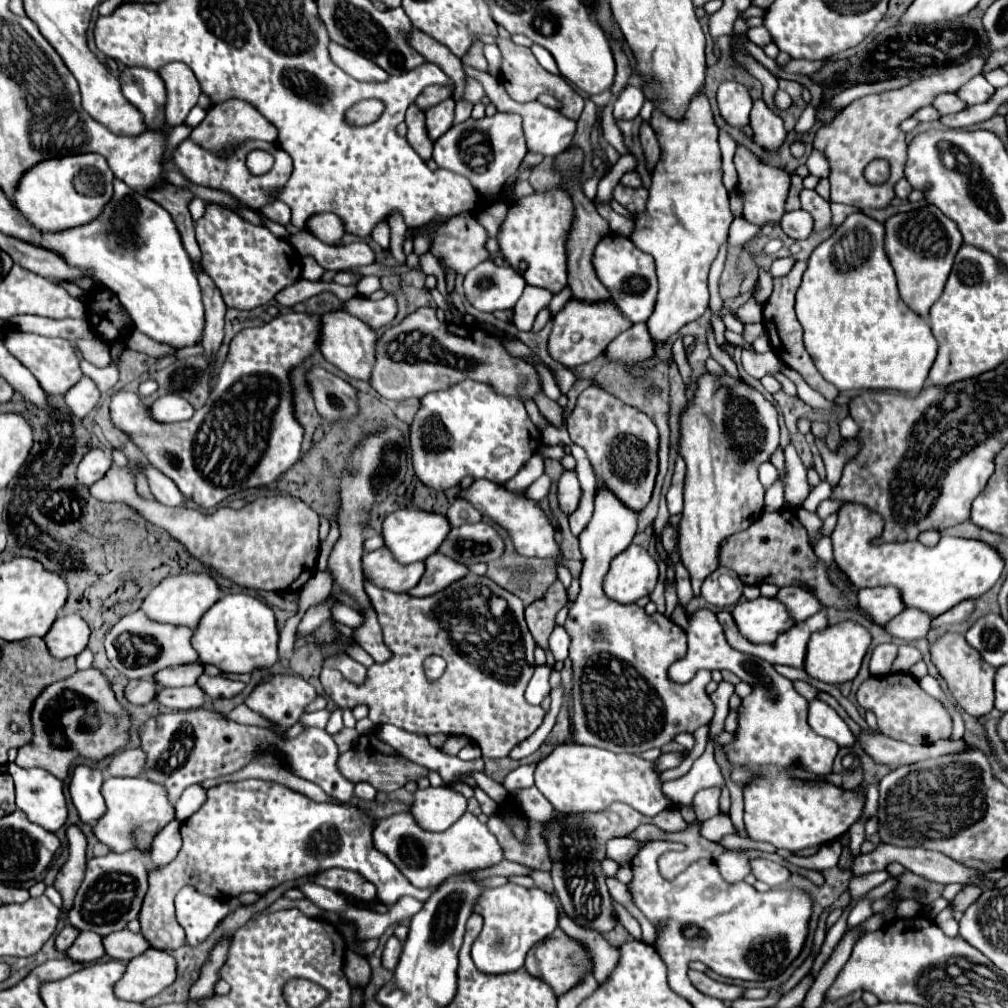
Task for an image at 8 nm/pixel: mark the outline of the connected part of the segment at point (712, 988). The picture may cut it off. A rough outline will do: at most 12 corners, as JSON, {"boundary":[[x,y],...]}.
{"boundary":[[688,971],[692,985],[720,1001],[742,997],[742,987],[710,979],[700,971]]}

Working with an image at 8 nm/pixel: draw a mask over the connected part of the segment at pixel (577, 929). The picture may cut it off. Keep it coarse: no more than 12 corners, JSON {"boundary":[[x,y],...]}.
{"boundary":[[556,895],[558,921],[566,935],[588,947],[594,977],[604,983],[620,951],[602,933],[580,927],[562,909]]}

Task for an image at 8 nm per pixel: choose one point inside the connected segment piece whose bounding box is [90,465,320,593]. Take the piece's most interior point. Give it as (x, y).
(260, 560)

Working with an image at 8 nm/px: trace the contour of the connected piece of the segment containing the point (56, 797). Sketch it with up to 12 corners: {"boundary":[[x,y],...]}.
{"boundary":[[8,763],[16,807],[56,833],[68,809],[62,781]]}

